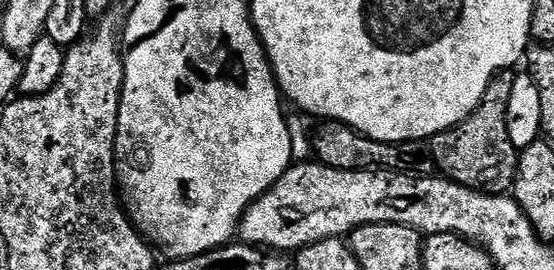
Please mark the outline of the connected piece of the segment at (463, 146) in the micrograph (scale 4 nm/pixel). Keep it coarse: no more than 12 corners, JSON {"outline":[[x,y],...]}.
{"outline":[[513,81],[432,141],[442,177],[508,193],[518,148],[502,111]]}

